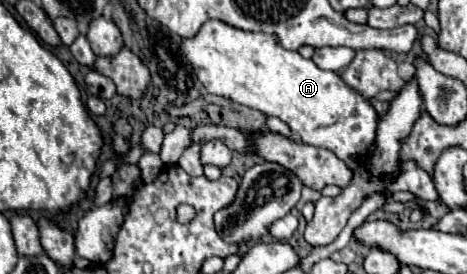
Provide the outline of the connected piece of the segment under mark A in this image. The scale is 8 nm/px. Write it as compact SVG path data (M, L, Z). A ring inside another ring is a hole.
M207 21L193 39L183 39L183 53L209 93L227 97L265 115L279 117L289 125L293 133L299 133L299 139L303 143L333 151L349 169L363 167L367 149L375 141L379 115L371 101L349 87L335 71L323 71L311 59L303 59L297 51L283 49L275 41L275 37L267 37L265 33L241 31L221 21Z

